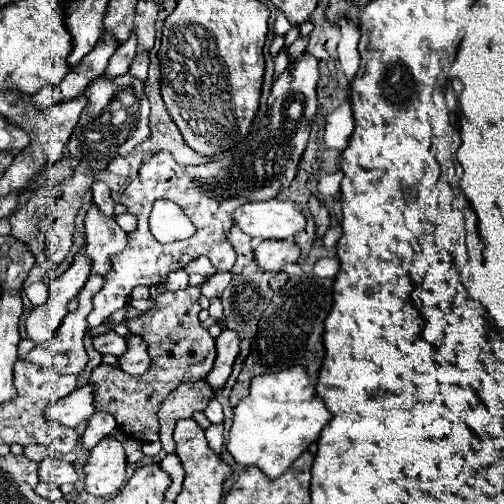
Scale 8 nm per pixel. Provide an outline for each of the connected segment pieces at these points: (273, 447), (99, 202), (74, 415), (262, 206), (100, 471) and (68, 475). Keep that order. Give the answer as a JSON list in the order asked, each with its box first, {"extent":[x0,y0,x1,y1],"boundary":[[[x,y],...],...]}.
[{"extent":[228,366,332,478],"boundary":[[[300,366],[286,368],[282,372],[262,374],[252,380],[250,394],[234,408],[234,422],[228,434],[228,452],[242,466],[258,466],[268,478],[278,478],[284,474],[290,464],[320,436],[320,430],[332,420],[332,414],[326,410],[320,396],[316,396],[316,382]]]},{"extent":[92,180,114,216],"boundary":[[[96,180],[96,182],[92,184],[92,194],[94,194],[96,206],[98,206],[106,216],[114,214],[114,200],[112,200],[112,192],[110,192],[110,188],[108,188],[106,182]]]},{"extent":[46,384,94,428],"boundary":[[[88,384],[74,390],[72,394],[60,398],[54,406],[46,408],[46,418],[52,422],[60,422],[64,426],[76,428],[82,422],[88,422],[94,414],[94,388]]]},{"extent":[234,200,306,240],"boundary":[[[256,200],[234,210],[234,222],[252,238],[284,240],[306,228],[306,216],[290,200]]]},{"extent":[86,436,126,496],"boundary":[[[112,436],[102,438],[86,464],[86,492],[92,496],[114,496],[126,482],[126,452],[124,444]]]},{"extent":[38,458,78,486],"boundary":[[[46,458],[46,460],[42,460],[40,468],[38,468],[38,474],[40,474],[42,482],[56,484],[56,486],[62,486],[66,482],[74,484],[78,480],[76,466],[72,462],[62,460],[62,458]]]}]

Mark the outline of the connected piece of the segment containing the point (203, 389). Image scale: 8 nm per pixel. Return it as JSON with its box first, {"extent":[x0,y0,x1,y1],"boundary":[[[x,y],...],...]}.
{"extent":[158,380,214,452],"boundary":[[[206,380],[180,384],[170,396],[162,402],[158,410],[160,418],[160,442],[164,452],[174,452],[176,444],[172,438],[174,426],[180,418],[192,418],[192,412],[204,410],[214,398],[214,388]]]}

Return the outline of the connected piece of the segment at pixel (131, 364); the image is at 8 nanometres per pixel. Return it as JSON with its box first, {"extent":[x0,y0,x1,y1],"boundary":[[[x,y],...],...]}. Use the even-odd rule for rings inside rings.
{"extent":[118,334,150,376],"boundary":[[[128,334],[126,342],[128,342],[128,352],[118,358],[120,368],[132,376],[140,376],[142,372],[150,368],[150,356],[148,356],[146,342],[142,342],[142,338],[134,334]]]}

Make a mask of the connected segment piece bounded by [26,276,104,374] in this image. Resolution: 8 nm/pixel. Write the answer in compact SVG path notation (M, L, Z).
M90 276L88 278L88 282L84 284L82 292L78 294L78 302L80 302L78 310L64 318L62 326L54 332L54 336L50 340L46 340L44 344L38 344L36 348L30 350L30 354L26 356L28 362L52 368L58 374L80 374L84 370L84 366L88 364L88 354L84 350L84 334L86 334L86 328L88 328L86 318L90 314L90 308L94 308L92 306L92 298L98 292L98 288L102 288L102 284L104 284L104 276Z

